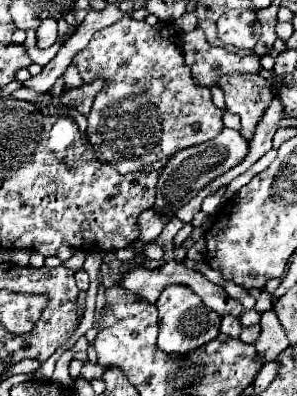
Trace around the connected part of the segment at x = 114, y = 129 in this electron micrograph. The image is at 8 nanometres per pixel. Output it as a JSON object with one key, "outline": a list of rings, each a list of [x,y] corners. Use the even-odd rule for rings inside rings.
{"outline":[[[122,17],[120,21],[116,21],[114,25],[110,27],[104,27],[102,31],[96,31],[90,39],[90,43],[78,51],[72,59],[72,65],[78,67],[78,73],[84,81],[92,83],[94,79],[102,79],[104,81],[104,87],[98,91],[94,103],[92,103],[92,109],[90,109],[90,115],[88,115],[88,129],[86,129],[86,139],[88,143],[94,147],[94,153],[96,157],[102,161],[102,163],[108,163],[110,167],[114,167],[120,175],[128,175],[128,173],[150,173],[150,171],[158,171],[162,163],[168,161],[168,157],[184,147],[190,147],[190,145],[196,145],[196,143],[202,143],[202,141],[208,141],[208,139],[214,139],[220,131],[222,131],[222,109],[218,109],[214,103],[212,103],[212,97],[210,97],[210,89],[202,89],[202,87],[196,87],[192,81],[190,81],[190,69],[186,69],[184,61],[182,61],[182,51],[178,49],[178,31],[174,25],[170,23],[164,23],[164,21],[158,21],[154,27],[148,25],[146,21],[136,21],[132,17]]]}

